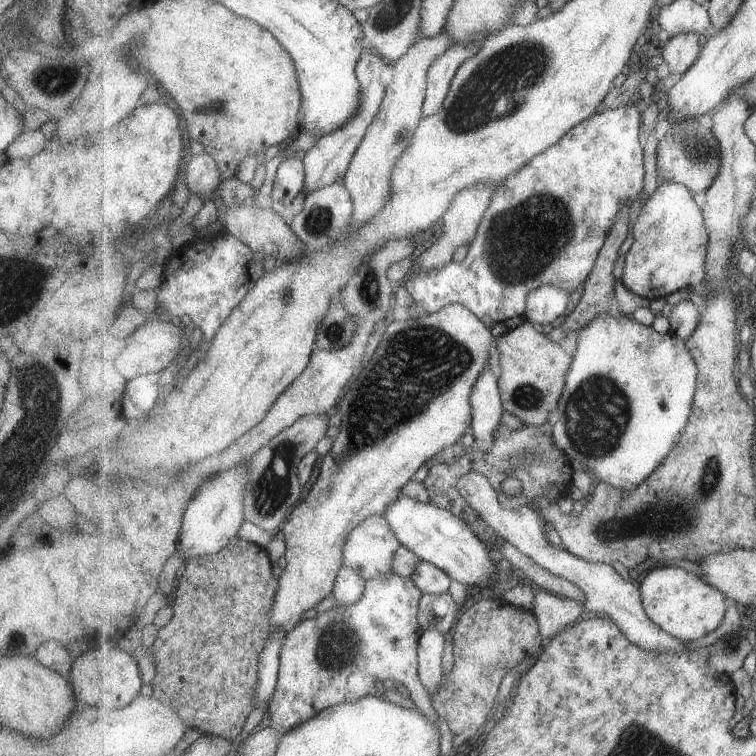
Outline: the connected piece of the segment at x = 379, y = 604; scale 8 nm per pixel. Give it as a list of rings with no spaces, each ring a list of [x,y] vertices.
[[[398,572],[379,574],[379,578],[371,578],[369,582],[366,582],[365,596],[361,602],[349,608],[335,605],[315,618],[305,619],[298,623],[284,639],[280,655],[279,681],[269,706],[267,723],[275,727],[282,735],[290,728],[304,724],[327,708],[340,706],[346,701],[361,703],[365,696],[375,693],[375,687],[379,681],[387,685],[393,680],[402,683],[410,692],[410,699],[415,706],[419,707],[425,716],[427,714],[429,718],[433,720],[435,718],[439,722],[436,726],[443,732],[448,725],[435,713],[432,696],[423,685],[419,675],[418,651],[422,629],[418,622],[418,615],[423,596],[419,586],[410,577],[405,577]]]

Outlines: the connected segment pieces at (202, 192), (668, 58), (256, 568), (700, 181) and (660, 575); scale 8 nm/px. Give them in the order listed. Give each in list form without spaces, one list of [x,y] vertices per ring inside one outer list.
[[[202,153],[191,158],[185,170],[185,184],[190,193],[201,196],[203,202],[218,200],[215,192],[221,183],[219,166],[209,154]]]
[[[695,32],[673,36],[664,46],[662,56],[666,62],[664,72],[682,77],[697,62],[704,38]]]
[[[234,537],[219,553],[211,556],[203,556],[203,558],[195,558],[195,560],[188,562],[179,575],[173,594],[172,603],[175,610],[173,620],[159,630],[157,640],[154,644],[157,677],[152,683],[153,696],[157,700],[179,706],[177,712],[179,712],[181,722],[185,722],[187,726],[197,729],[202,734],[227,737],[230,739],[237,738],[243,732],[243,726],[249,720],[249,714],[256,709],[257,686],[259,686],[259,662],[272,634],[271,622],[269,622],[269,610],[273,608],[273,602],[275,602],[275,596],[278,594],[280,586],[279,572],[274,568],[272,562],[267,548],[262,548],[259,544],[253,544],[253,542],[247,542],[247,540]]]
[[[715,111],[695,118],[677,119],[668,129],[663,139],[658,142],[658,175],[665,181],[683,184],[693,194],[704,193],[713,186],[721,172],[721,142],[715,136],[714,119]]]
[[[677,566],[647,569],[640,578],[639,588],[650,621],[683,642],[695,642],[719,628],[731,602],[723,590],[712,586],[705,578]]]

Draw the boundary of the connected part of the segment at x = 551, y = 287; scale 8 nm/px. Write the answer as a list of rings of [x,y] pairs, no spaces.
[[[545,284],[527,296],[527,317],[535,324],[549,326],[561,319],[569,304],[569,290],[559,284]]]

